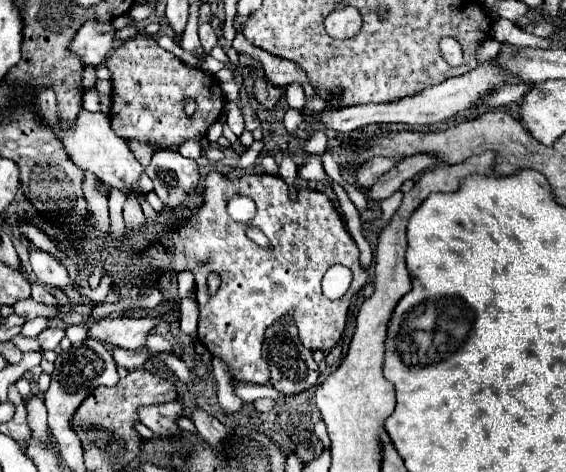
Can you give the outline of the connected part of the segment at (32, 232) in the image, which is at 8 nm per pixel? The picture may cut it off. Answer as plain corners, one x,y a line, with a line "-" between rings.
22,222
22,224
20,224
20,230
22,230
22,234
32,242
32,248
40,248
40,250
44,250
44,252
50,252
54,258
60,256
60,252
56,250
54,242
46,240
46,234
44,234
38,226
32,226
30,222

